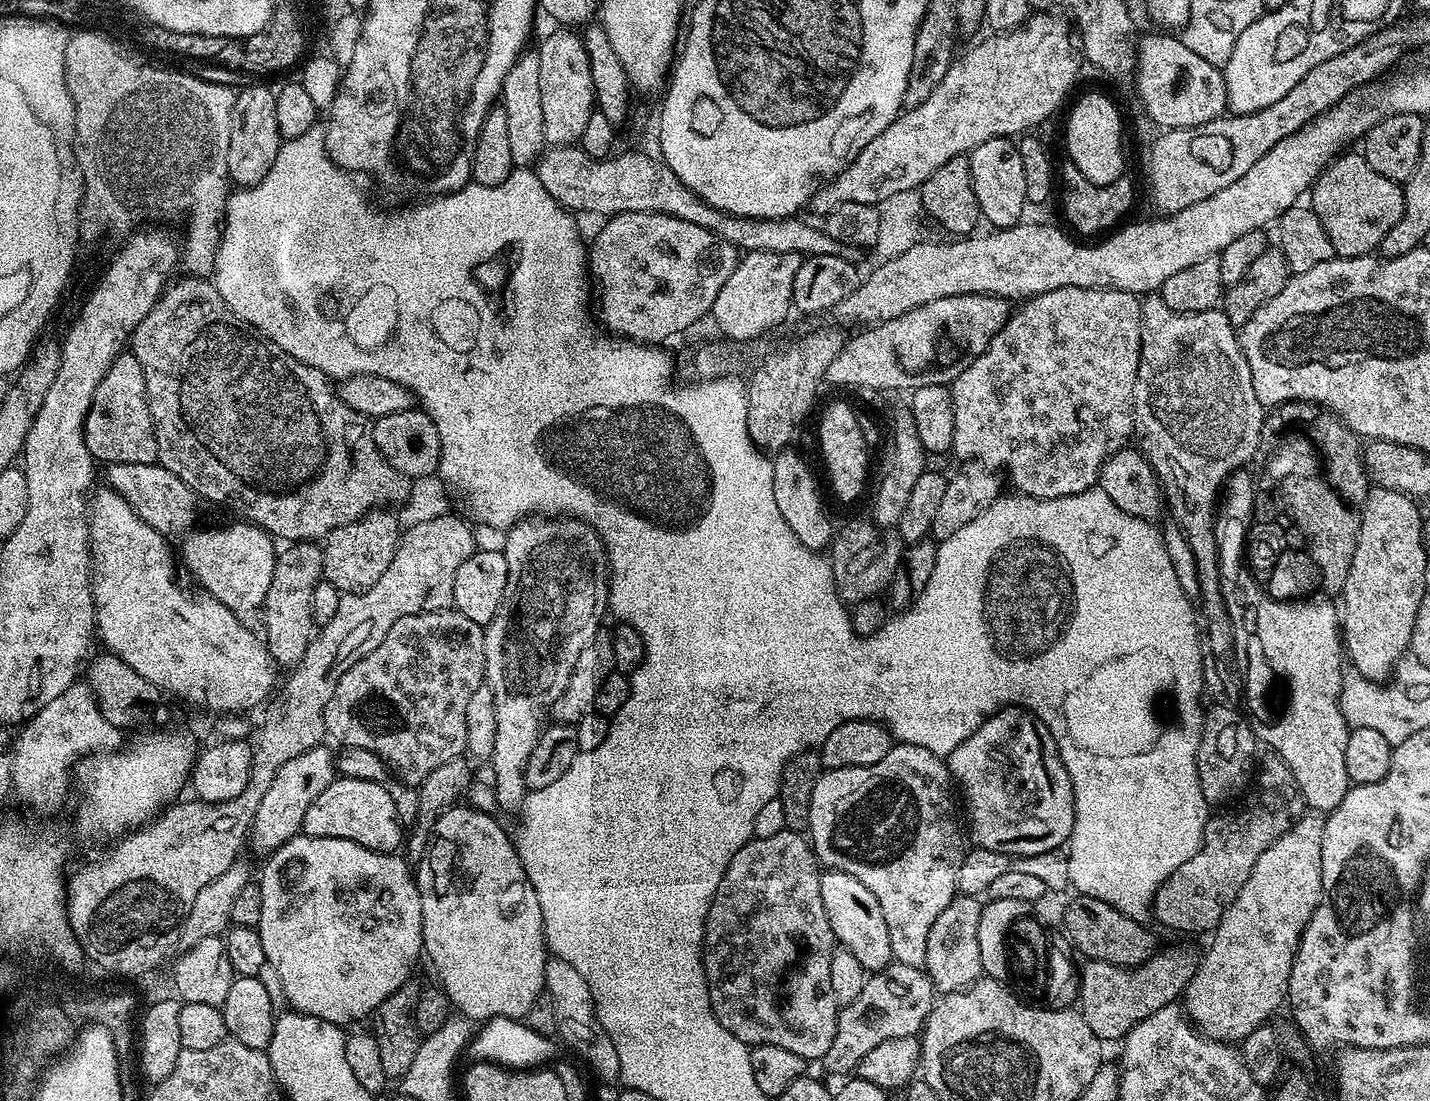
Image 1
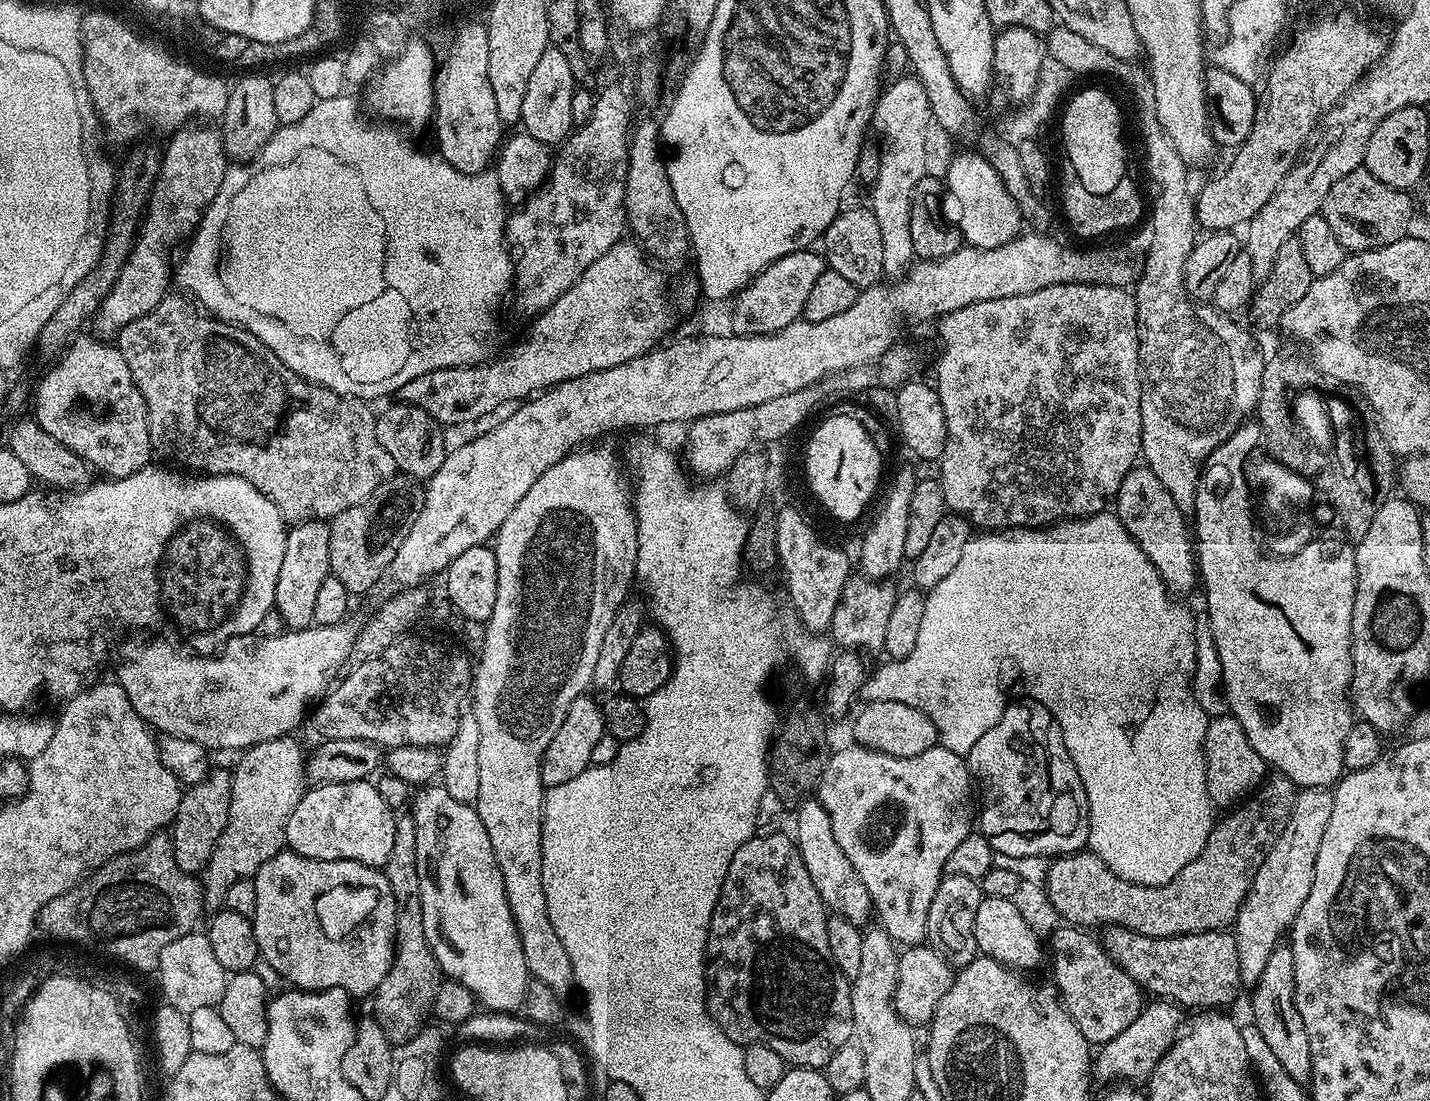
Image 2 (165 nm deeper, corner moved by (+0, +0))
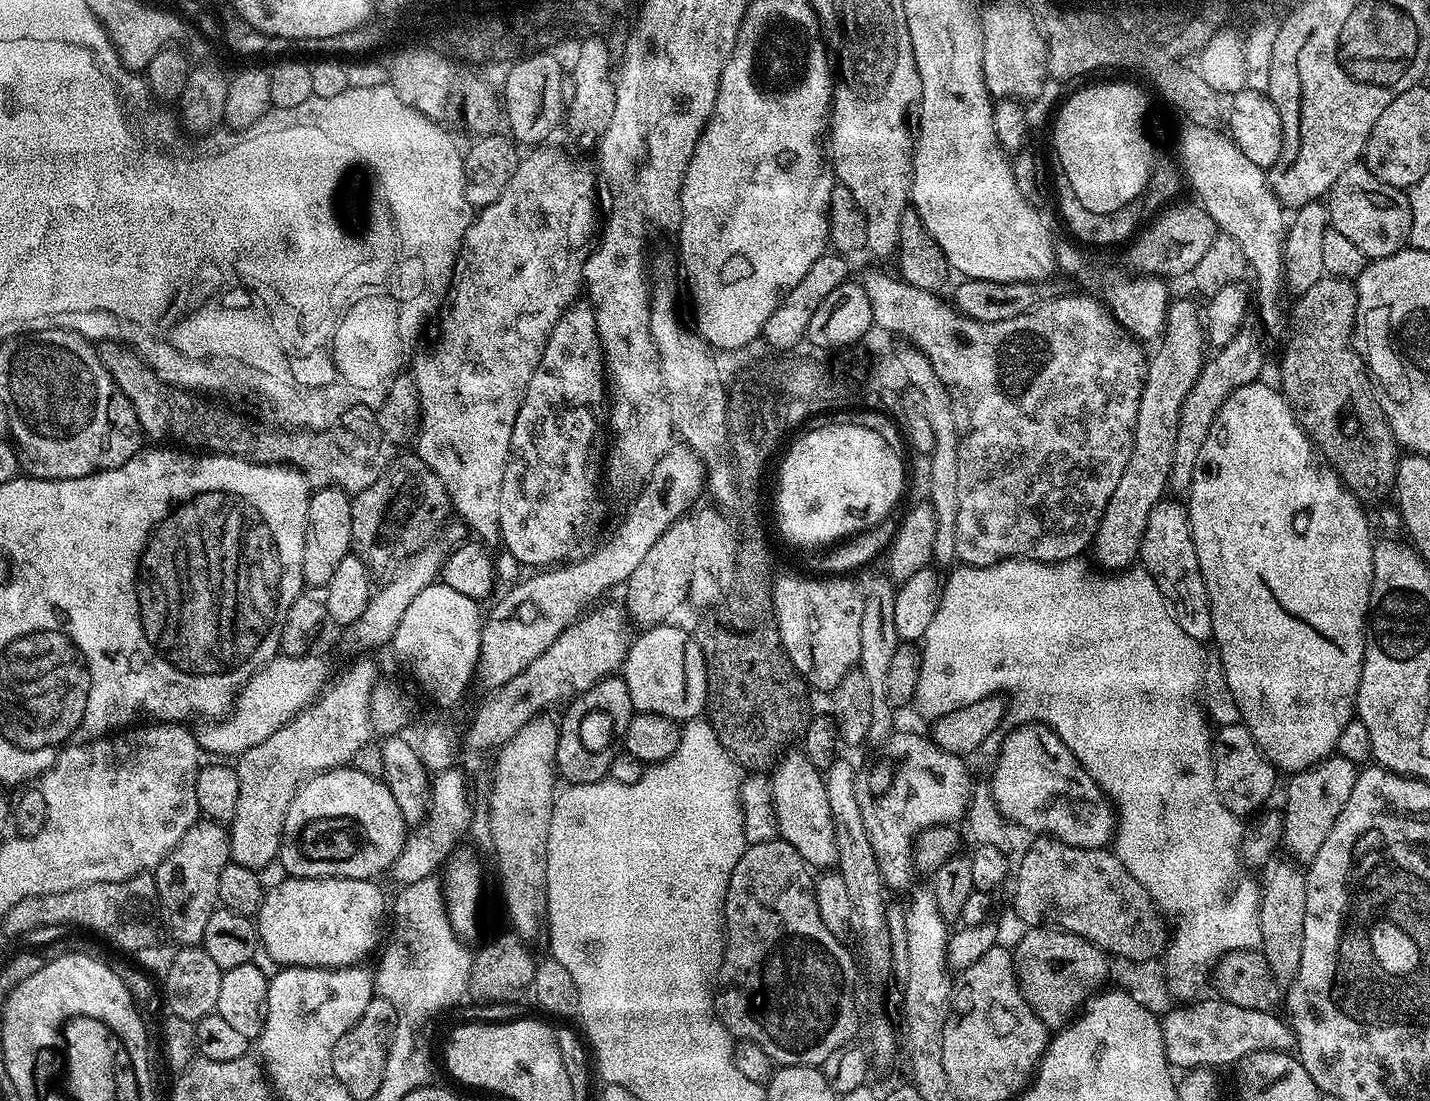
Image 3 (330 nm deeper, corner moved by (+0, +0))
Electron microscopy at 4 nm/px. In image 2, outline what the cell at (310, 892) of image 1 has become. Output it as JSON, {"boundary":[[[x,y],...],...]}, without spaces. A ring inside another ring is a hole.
{"boundary":[[[282,850],[270,862],[266,862],[256,872],[254,877],[256,889],[258,890],[258,906],[256,913],[251,916],[252,925],[256,931],[256,941],[262,959],[270,962],[274,970],[278,970],[281,981],[288,980],[293,989],[306,992],[321,992],[331,988],[345,988],[349,996],[371,997],[376,987],[386,978],[386,974],[392,965],[392,959],[396,957],[396,926],[397,926],[397,904],[394,902],[393,891],[390,890],[389,880],[385,878],[381,869],[366,866],[364,863],[353,860],[319,860],[318,858],[306,858],[302,854],[291,850]]]}

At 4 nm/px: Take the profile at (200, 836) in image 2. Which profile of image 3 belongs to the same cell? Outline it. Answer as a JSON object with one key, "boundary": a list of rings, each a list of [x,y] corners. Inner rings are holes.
{"boundary":[[[201,818],[190,826],[170,855],[154,870],[156,877],[156,893],[160,895],[160,904],[168,907],[166,912],[166,928],[172,931],[172,936],[180,946],[196,946],[204,939],[206,922],[210,922],[210,914],[218,907],[218,878],[222,870],[230,863],[232,851],[228,845],[229,829],[223,823]]]}

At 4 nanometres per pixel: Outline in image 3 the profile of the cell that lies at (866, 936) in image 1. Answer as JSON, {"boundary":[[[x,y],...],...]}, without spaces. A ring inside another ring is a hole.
{"boundary":[[[788,754],[771,773],[774,790],[774,810],[778,814],[779,839],[790,842],[813,870],[828,870],[837,863],[834,819],[831,817],[825,777],[803,754]],[[820,868],[820,869],[819,869]]]}

